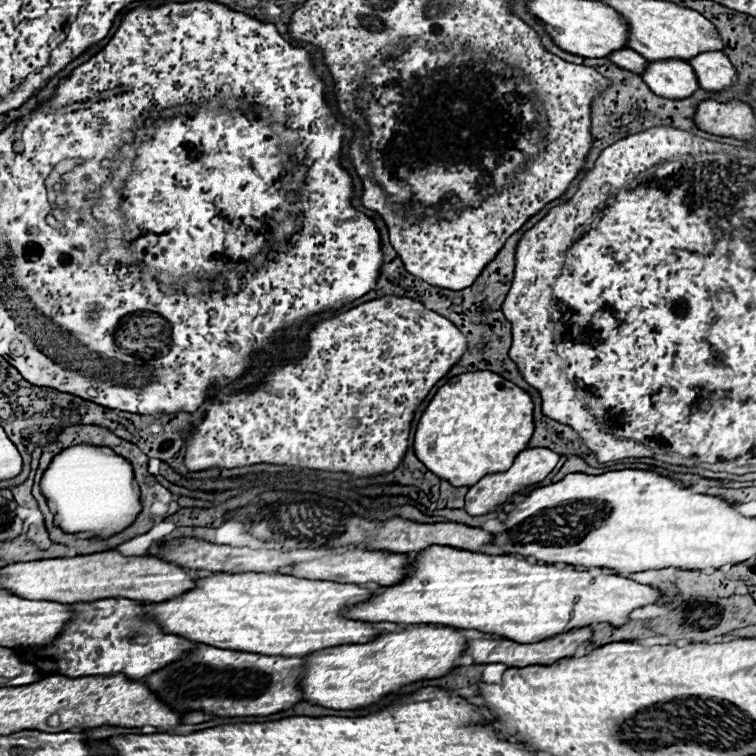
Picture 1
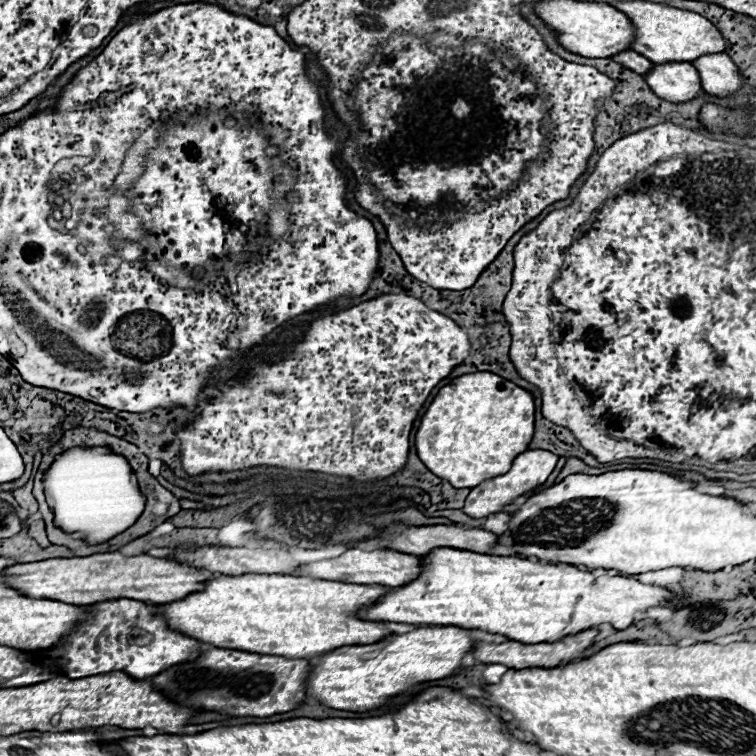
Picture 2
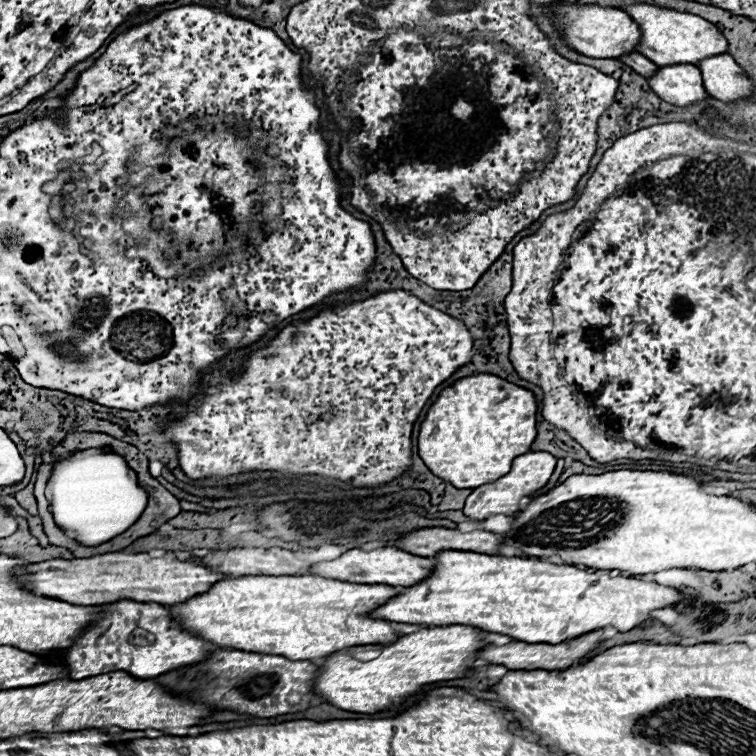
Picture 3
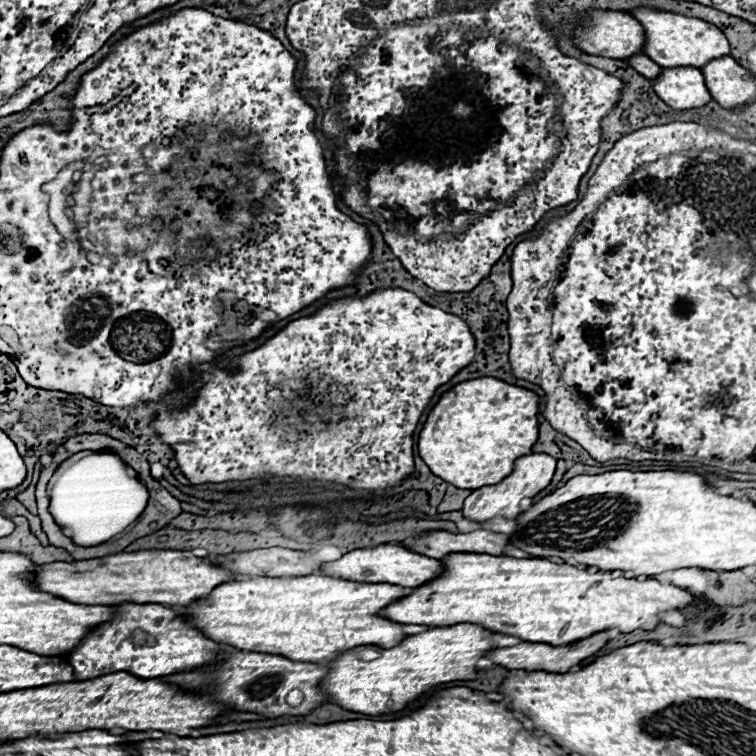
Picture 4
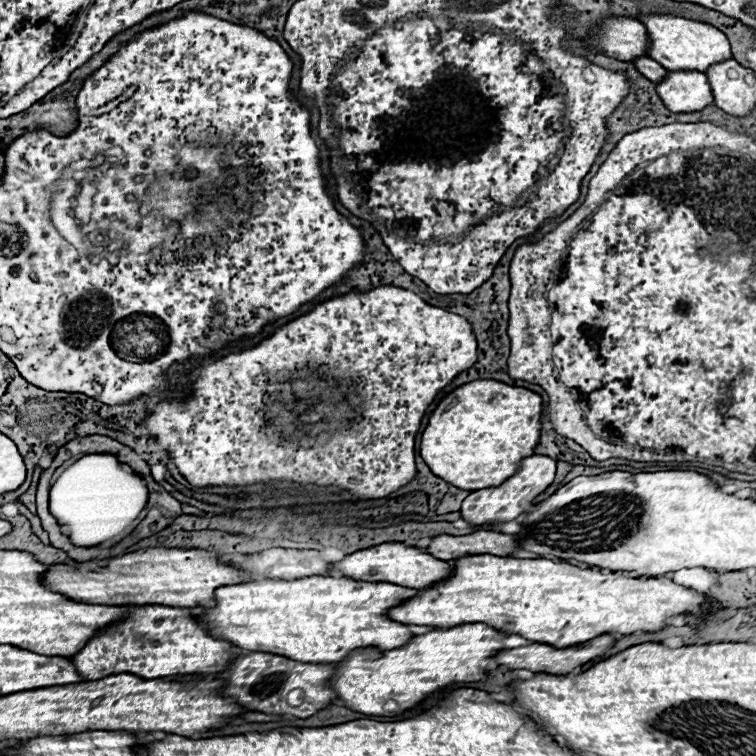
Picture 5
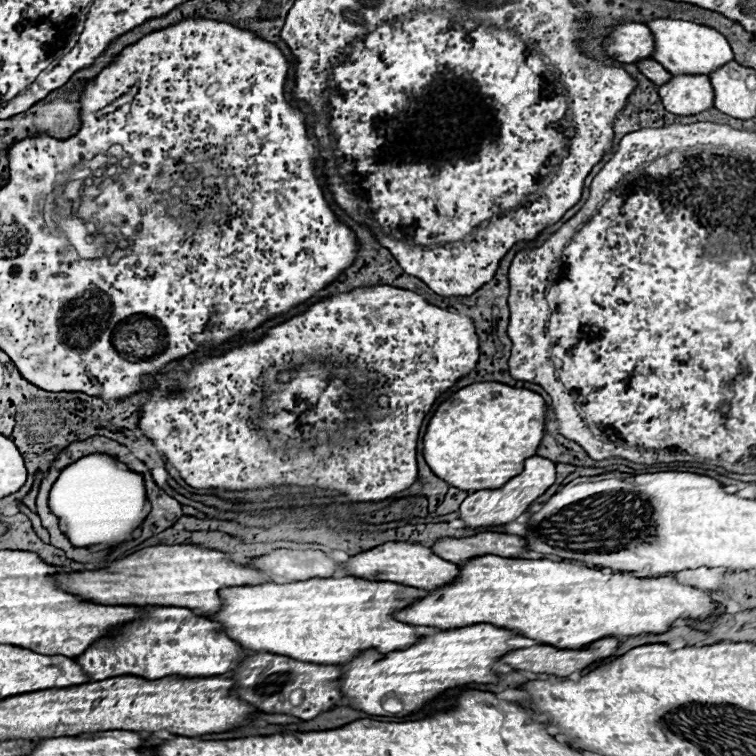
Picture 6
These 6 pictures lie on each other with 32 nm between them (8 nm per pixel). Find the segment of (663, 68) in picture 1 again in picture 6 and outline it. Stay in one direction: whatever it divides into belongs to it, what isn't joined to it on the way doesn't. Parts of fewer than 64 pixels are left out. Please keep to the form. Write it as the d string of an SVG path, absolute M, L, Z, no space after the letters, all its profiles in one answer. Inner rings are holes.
M674 74L658 94L668 112L678 116L700 114L714 106L714 90L704 74Z

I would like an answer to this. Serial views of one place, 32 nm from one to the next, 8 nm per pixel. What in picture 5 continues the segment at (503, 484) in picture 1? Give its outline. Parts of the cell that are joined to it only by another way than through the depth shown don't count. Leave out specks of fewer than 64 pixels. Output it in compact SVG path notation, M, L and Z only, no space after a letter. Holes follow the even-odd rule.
M532 454L520 460L520 466L516 470L514 476L510 476L508 480L504 480L504 484L500 486L490 486L490 488L482 488L482 490L474 490L462 504L462 518L470 524L488 524L492 520L514 520L516 516L520 516L524 510L520 508L522 500L534 500L540 492L544 492L556 474L556 460L552 460L550 456L542 456L542 454Z

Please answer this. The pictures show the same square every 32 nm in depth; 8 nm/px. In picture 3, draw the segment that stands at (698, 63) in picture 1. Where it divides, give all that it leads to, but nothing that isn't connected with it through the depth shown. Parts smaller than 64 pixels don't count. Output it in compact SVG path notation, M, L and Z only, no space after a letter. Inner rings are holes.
M718 54L700 60L698 64L704 80L704 88L710 96L732 102L752 96L752 84L744 76L744 70L728 54Z

